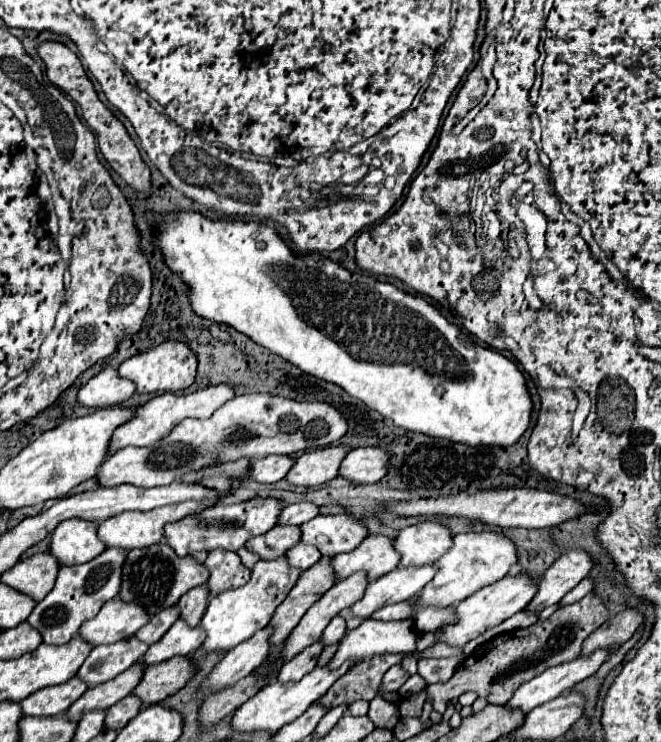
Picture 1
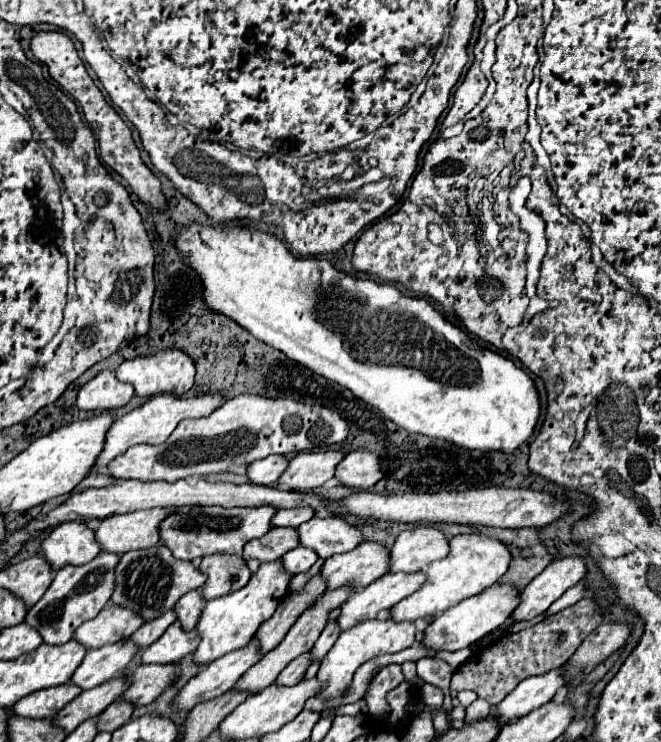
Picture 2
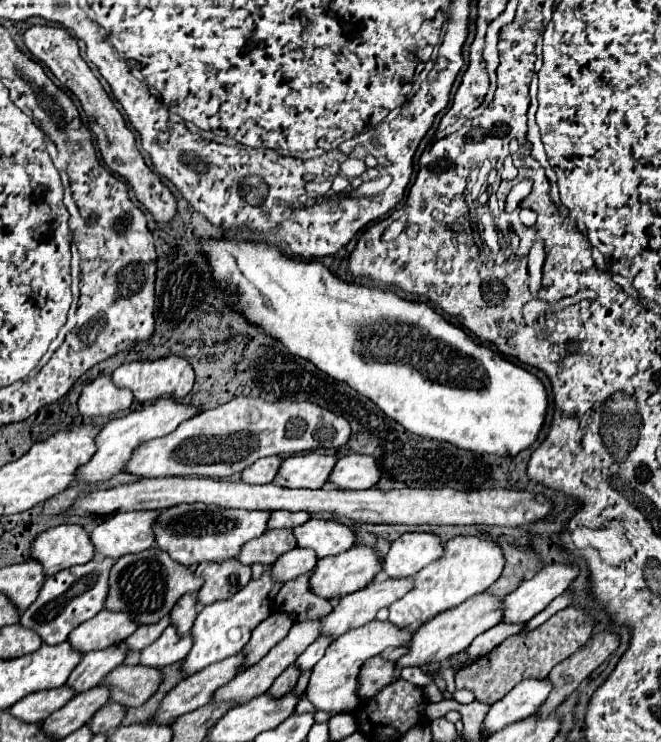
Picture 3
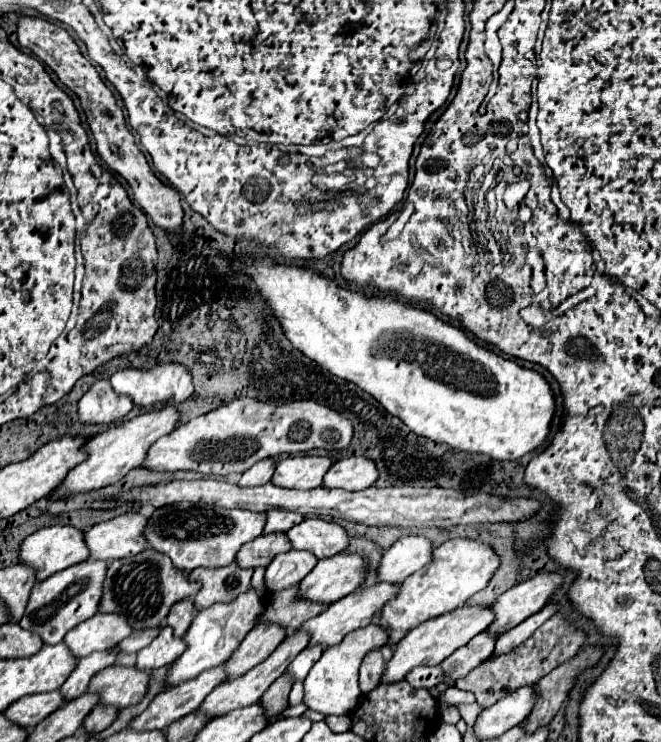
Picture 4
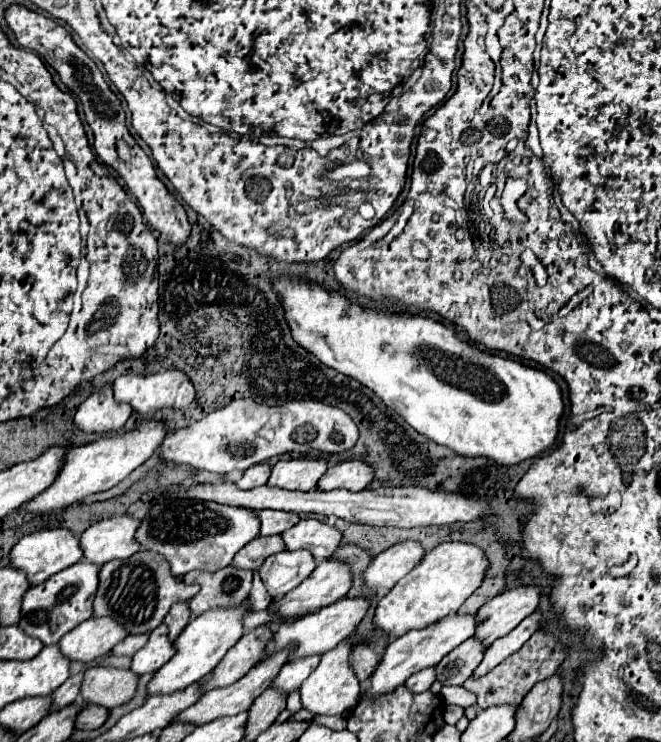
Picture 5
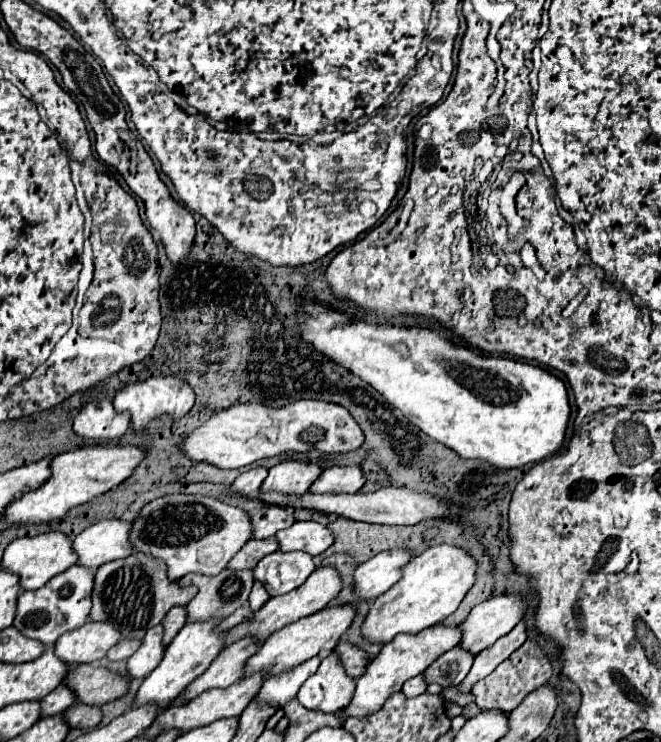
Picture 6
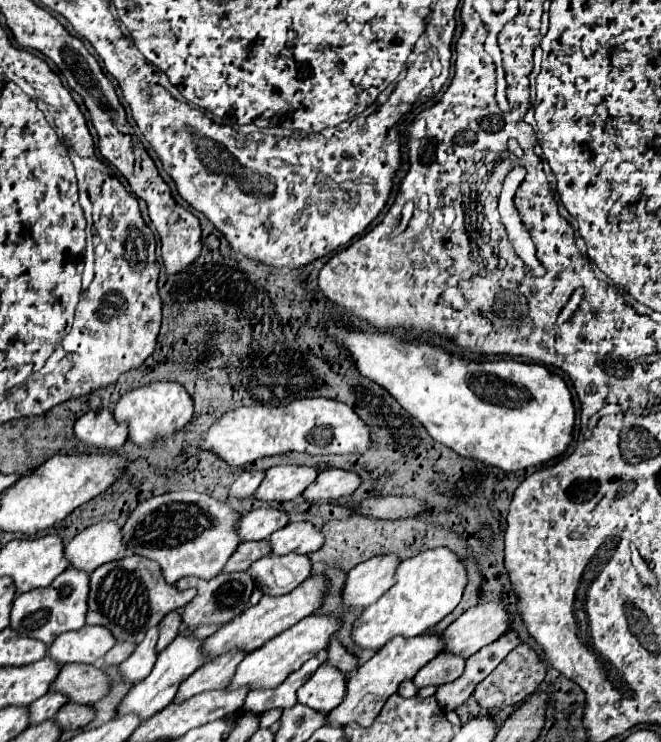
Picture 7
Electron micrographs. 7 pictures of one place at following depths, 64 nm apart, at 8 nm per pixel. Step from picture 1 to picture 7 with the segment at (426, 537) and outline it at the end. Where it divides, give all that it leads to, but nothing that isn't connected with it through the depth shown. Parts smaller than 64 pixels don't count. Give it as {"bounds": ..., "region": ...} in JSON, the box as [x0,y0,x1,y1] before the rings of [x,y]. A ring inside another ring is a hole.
{"bounds":[344,554,402,610],"region":[[[382,554],[348,570],[344,602],[360,610],[376,602],[390,586],[394,586],[394,574],[400,562],[402,560],[394,554]]]}

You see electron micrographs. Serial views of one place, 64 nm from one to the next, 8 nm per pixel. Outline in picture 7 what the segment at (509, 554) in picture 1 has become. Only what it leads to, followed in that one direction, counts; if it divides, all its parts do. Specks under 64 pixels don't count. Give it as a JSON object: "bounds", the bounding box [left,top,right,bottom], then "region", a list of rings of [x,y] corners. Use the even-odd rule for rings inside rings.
{"bounds":[352,548,468,650],"region":[[[432,548],[404,560],[396,570],[396,584],[374,604],[370,604],[352,628],[352,640],[362,648],[380,650],[394,636],[418,636],[450,614],[468,584],[464,562],[448,548]]]}

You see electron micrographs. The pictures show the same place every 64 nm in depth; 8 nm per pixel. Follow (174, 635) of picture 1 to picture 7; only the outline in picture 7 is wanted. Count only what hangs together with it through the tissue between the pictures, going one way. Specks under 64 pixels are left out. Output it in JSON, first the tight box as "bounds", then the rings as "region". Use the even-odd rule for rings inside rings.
{"bounds":[120,628,158,682],"region":[[[150,628],[144,636],[144,640],[136,646],[136,650],[132,652],[130,658],[126,658],[122,664],[120,664],[120,674],[124,680],[128,682],[140,682],[144,680],[154,664],[156,664],[156,658],[158,658],[158,652],[156,652],[156,640],[158,640],[158,628]]]}

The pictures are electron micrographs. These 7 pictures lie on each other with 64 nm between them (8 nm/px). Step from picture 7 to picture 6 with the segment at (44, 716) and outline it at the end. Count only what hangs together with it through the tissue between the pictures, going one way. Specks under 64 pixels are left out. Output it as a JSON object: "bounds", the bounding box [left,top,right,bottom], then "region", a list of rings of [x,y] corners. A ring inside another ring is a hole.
{"bounds":[40,684,76,716],"region":[[[60,684],[56,690],[52,690],[46,698],[40,700],[40,706],[42,706],[42,716],[54,716],[54,714],[60,714],[64,712],[70,704],[76,702],[76,696],[72,692],[70,686],[66,684]]]}

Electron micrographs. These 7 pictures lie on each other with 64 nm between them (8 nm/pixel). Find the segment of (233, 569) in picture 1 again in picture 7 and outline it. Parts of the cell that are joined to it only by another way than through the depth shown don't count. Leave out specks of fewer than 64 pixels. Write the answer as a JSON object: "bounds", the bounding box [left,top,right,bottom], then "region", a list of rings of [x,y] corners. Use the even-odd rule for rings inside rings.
{"bounds":[178,572,254,626],"region":[[[232,572],[232,574],[218,574],[210,580],[202,580],[202,578],[182,578],[178,584],[178,590],[186,590],[186,588],[196,588],[198,594],[194,596],[194,600],[190,604],[186,604],[184,612],[182,612],[182,620],[186,626],[198,626],[198,624],[226,624],[230,620],[234,620],[238,614],[244,612],[248,598],[252,594],[254,588],[254,580],[250,578],[248,572]]]}

